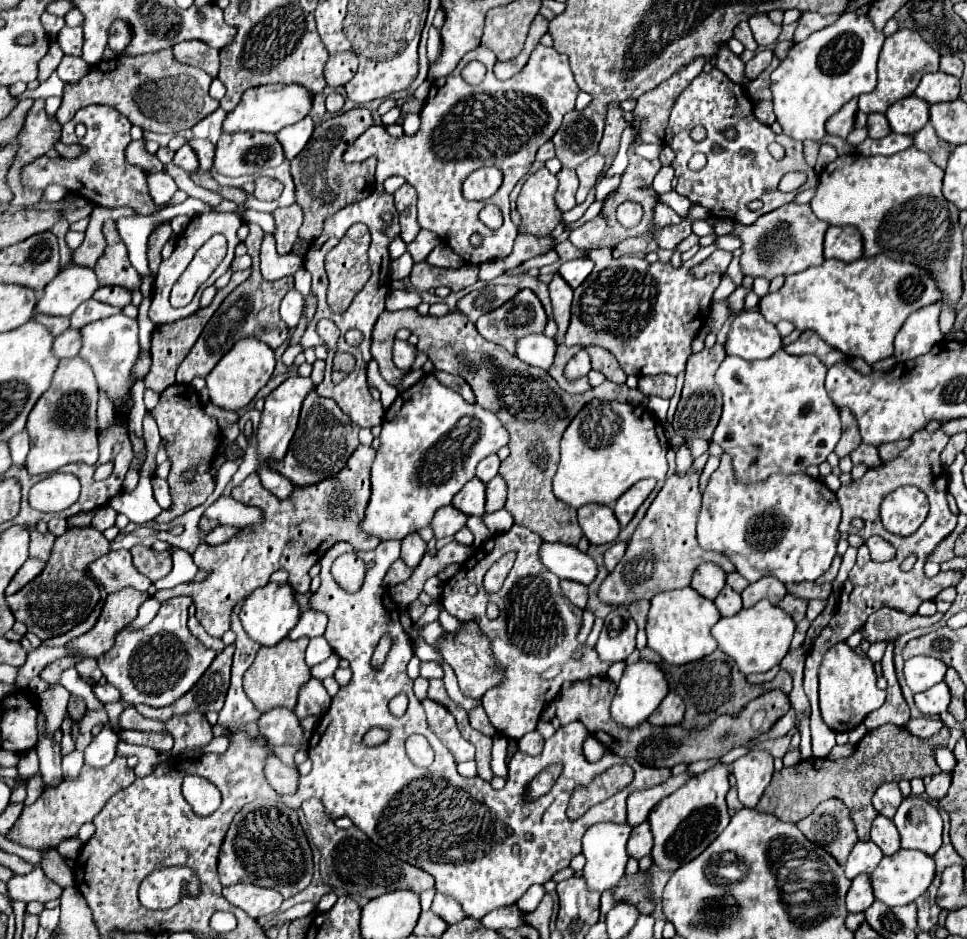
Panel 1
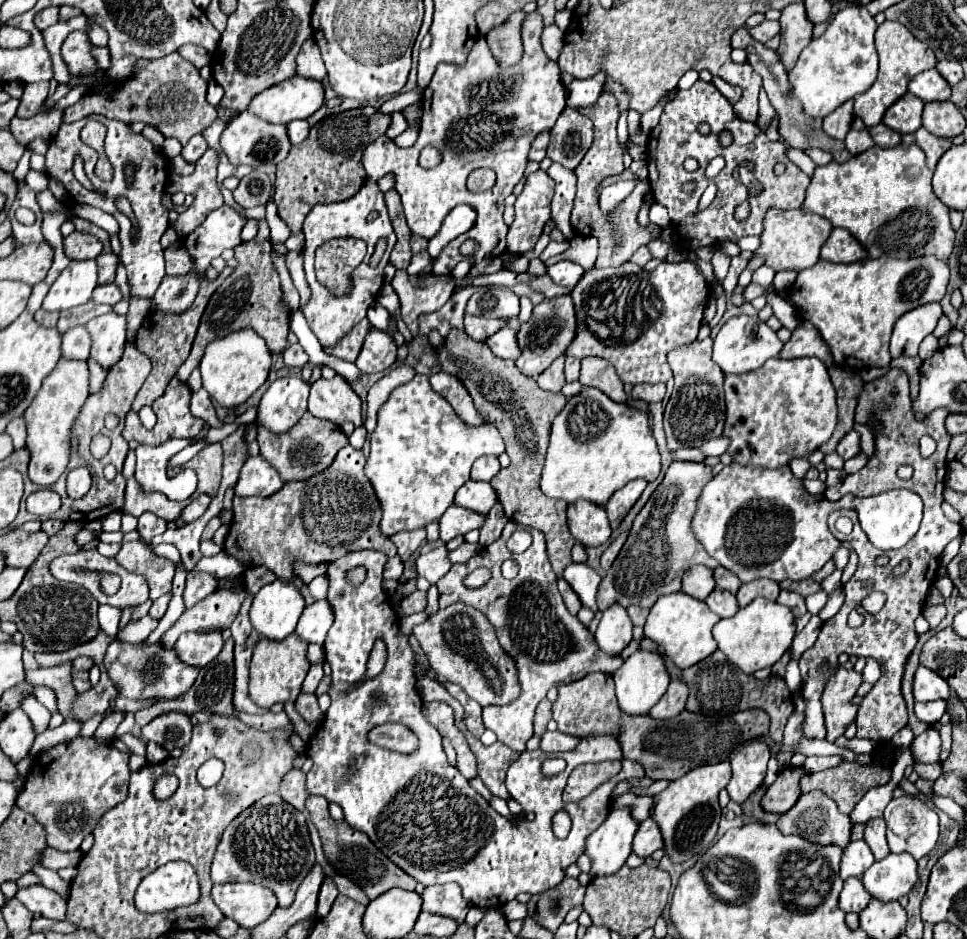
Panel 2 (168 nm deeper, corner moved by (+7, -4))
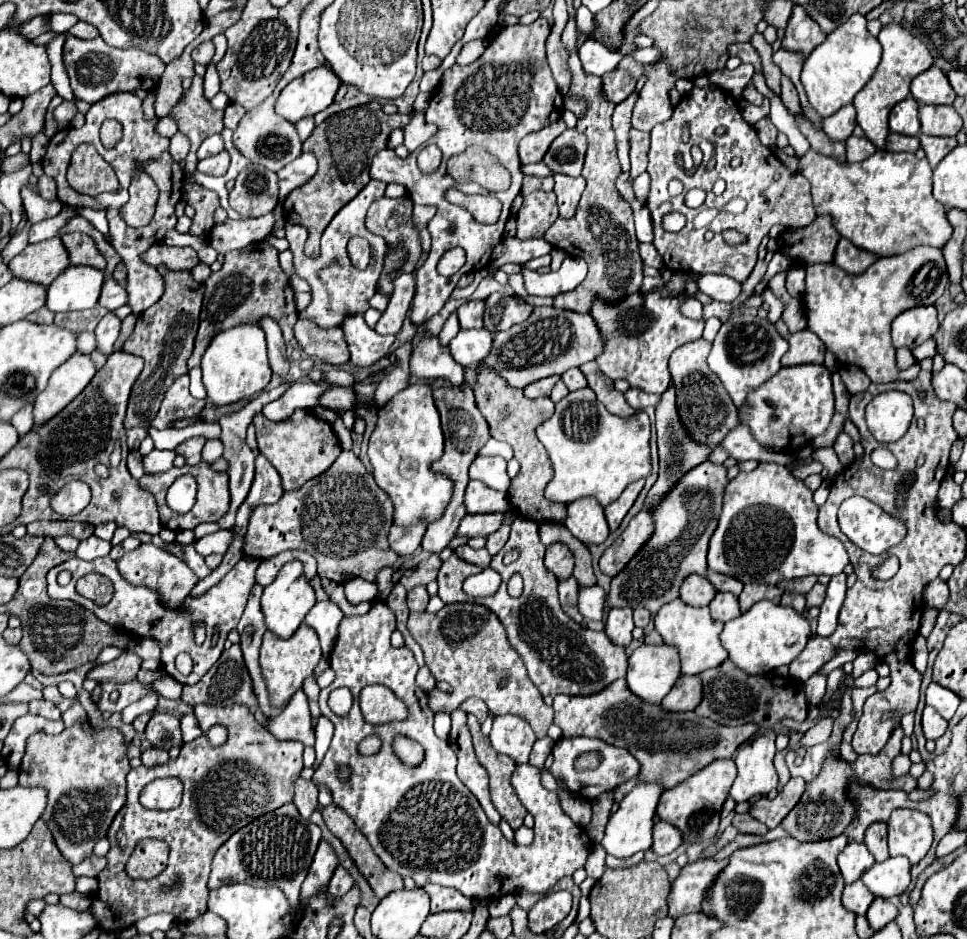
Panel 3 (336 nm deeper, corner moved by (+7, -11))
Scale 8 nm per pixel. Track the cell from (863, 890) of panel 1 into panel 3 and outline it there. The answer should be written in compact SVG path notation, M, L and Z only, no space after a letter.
M855 881L851 885L845 885L845 891L843 891L843 907L853 911L855 915L865 915L871 901L875 897L871 895L871 891L861 883L861 881Z

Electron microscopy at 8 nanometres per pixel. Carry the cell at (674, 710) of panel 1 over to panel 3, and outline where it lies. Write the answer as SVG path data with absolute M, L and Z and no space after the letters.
M681 675L669 695L663 699L661 707L665 711L693 711L701 703L703 691L699 677Z

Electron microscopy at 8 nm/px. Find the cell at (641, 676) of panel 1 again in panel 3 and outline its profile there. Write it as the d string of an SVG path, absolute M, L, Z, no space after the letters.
M641 645L629 657L627 687L647 703L661 703L681 675L679 653L669 645Z

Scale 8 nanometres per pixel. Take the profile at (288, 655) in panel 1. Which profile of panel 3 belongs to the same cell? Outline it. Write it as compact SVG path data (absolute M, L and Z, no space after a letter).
M305 623L291 635L291 639L277 639L271 631L263 635L263 645L261 645L261 655L259 655L259 665L261 665L261 675L267 683L267 691L271 695L271 707L283 707L295 691L303 687L303 681L313 675L315 665L321 659L321 647L315 631L311 627L305 627Z

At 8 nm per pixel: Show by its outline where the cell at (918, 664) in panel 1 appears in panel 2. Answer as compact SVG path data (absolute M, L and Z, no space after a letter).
M919 666L915 674L913 694L917 702L931 702L931 700L949 700L951 688L929 668Z

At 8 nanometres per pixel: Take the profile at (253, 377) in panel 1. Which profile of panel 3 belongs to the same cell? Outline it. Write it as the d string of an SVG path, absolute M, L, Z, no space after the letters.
M239 325L217 333L201 359L201 369L203 369L203 385L213 405L231 405L261 393L271 379L267 341L263 329L255 325Z

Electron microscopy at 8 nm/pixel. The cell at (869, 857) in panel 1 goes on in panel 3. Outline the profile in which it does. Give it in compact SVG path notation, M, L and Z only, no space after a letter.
M849 843L845 851L839 855L839 869L845 883L859 881L861 875L873 867L873 863L875 859L863 843Z

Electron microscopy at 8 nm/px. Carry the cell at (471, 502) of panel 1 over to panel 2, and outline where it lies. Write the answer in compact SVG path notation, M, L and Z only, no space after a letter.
M469 480L455 494L457 506L475 510L479 514L487 514L495 506L495 502L497 502L497 494L495 494L495 488L489 482Z

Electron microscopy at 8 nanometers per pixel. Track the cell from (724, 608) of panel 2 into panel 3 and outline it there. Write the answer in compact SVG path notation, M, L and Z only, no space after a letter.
M717 593L715 599L709 603L709 609L711 609L711 617L715 621L723 621L723 623L737 619L741 615L737 597L731 593Z

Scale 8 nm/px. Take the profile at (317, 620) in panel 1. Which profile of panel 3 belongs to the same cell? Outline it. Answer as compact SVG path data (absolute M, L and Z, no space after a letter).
M333 601L315 603L313 609L305 617L305 623L309 627L313 627L315 633L319 635L321 649L323 649L325 657L331 653L331 647L333 647L333 641L335 641L335 635L337 635L337 625L339 625L341 619L343 619L343 613Z

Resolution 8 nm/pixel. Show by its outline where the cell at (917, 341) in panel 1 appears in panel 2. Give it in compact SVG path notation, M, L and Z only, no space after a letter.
M937 302L917 306L915 310L905 312L893 328L891 336L891 358L897 356L917 356L917 348L921 340L931 334L943 316L943 310Z

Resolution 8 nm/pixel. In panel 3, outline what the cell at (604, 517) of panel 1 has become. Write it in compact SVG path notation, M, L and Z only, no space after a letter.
M585 497L567 505L565 527L587 547L599 545L609 537L603 507L593 497Z

